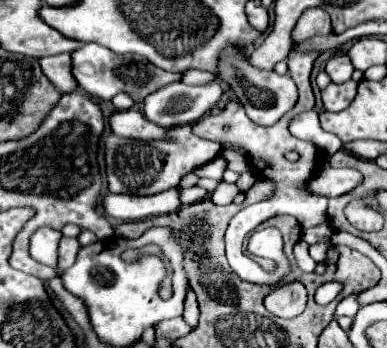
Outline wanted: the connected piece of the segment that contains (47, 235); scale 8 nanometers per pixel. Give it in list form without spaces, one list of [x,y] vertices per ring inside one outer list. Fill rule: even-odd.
[[[40,227],[32,237],[30,237],[30,255],[48,267],[56,267],[56,257],[58,257],[58,241],[62,233],[56,229]]]

